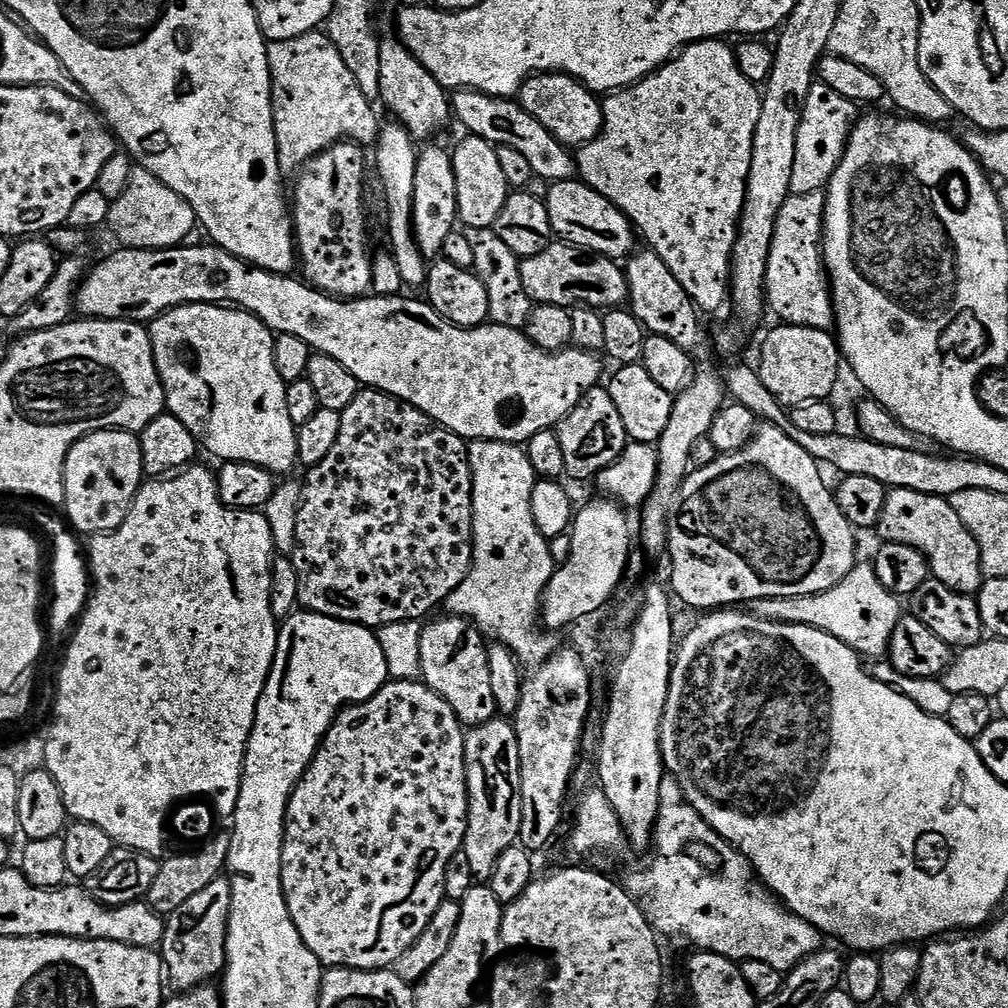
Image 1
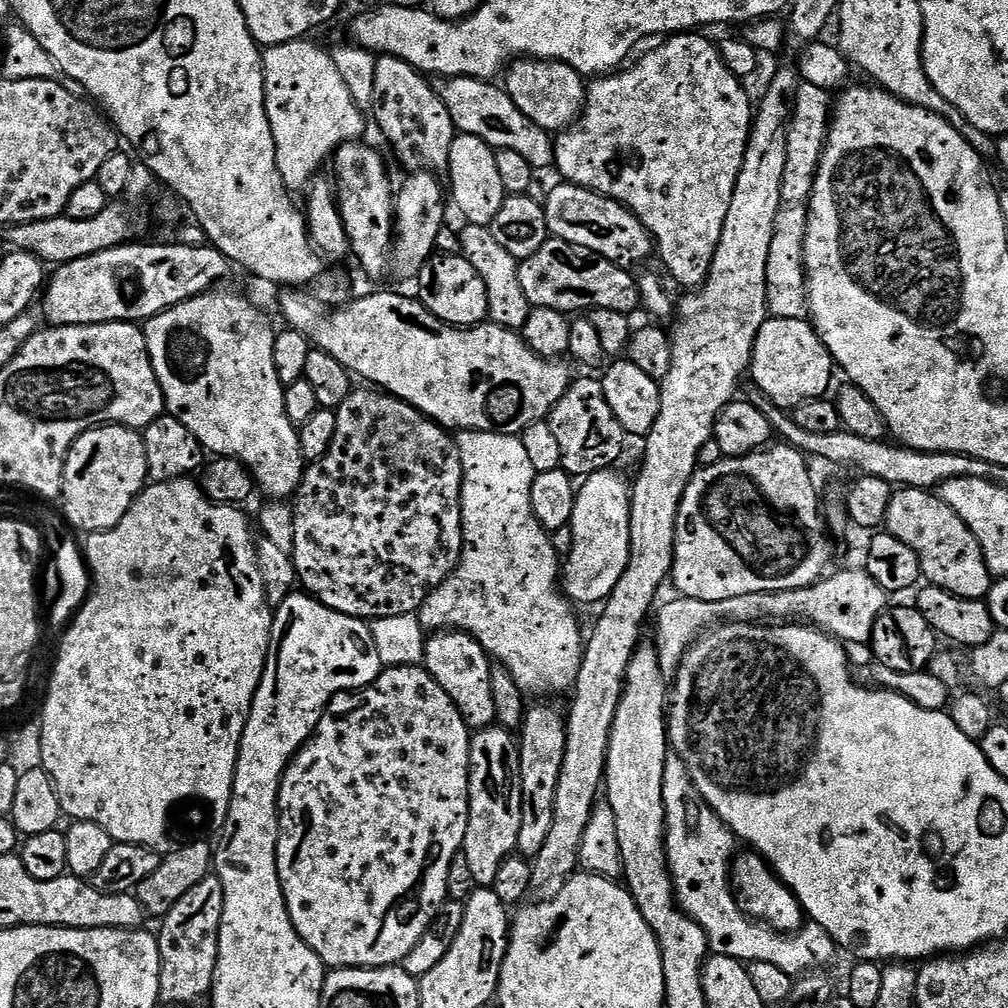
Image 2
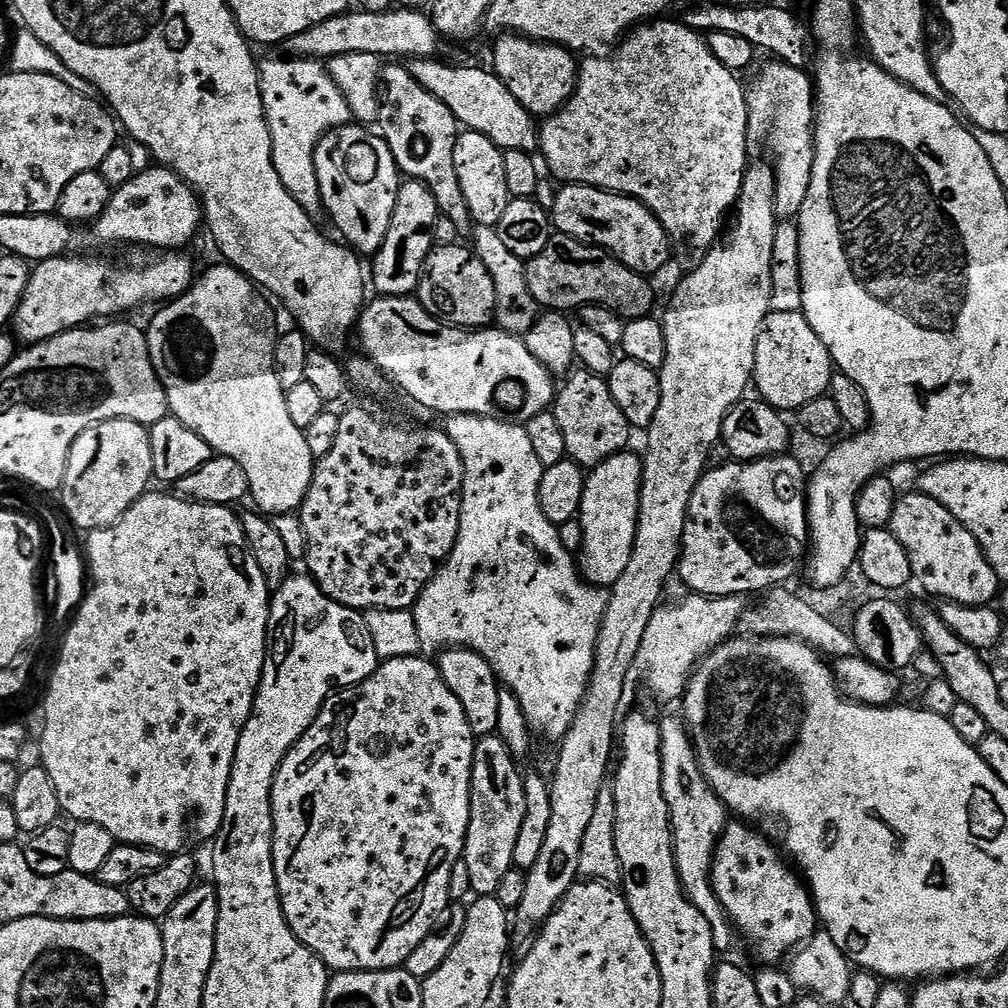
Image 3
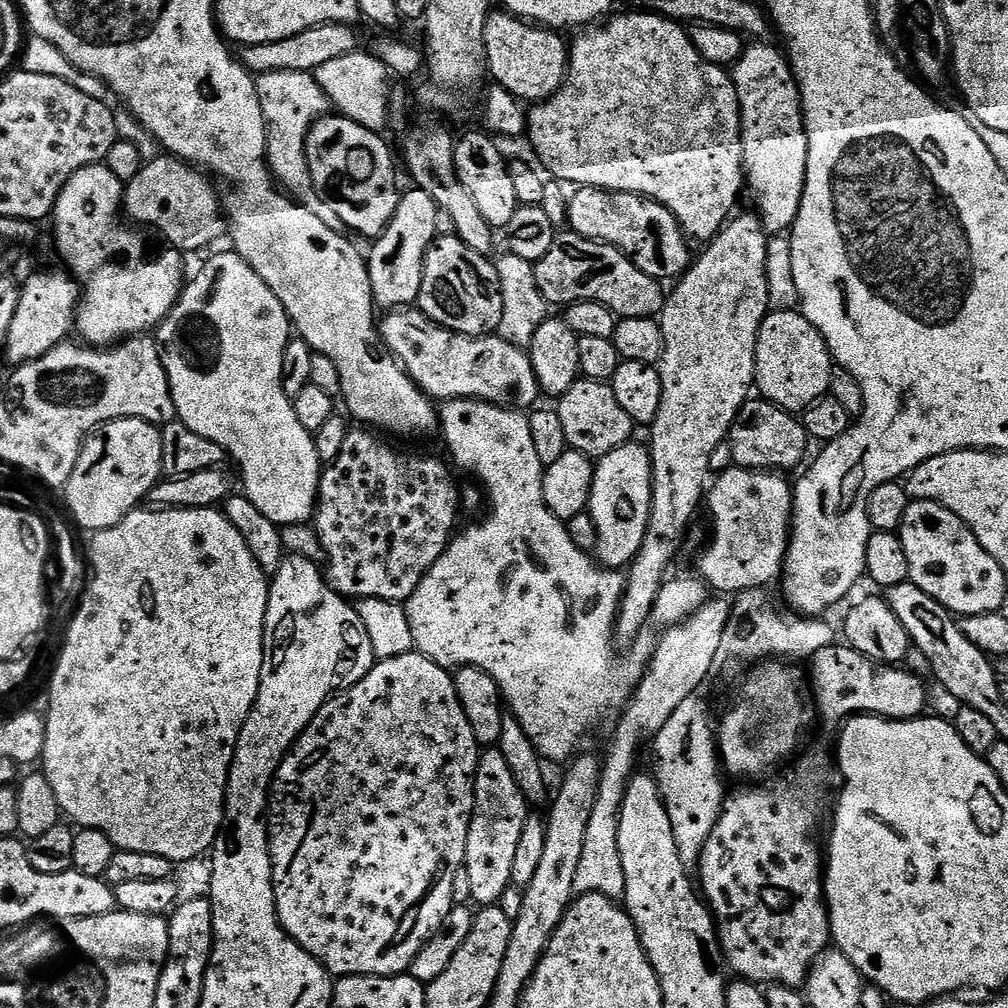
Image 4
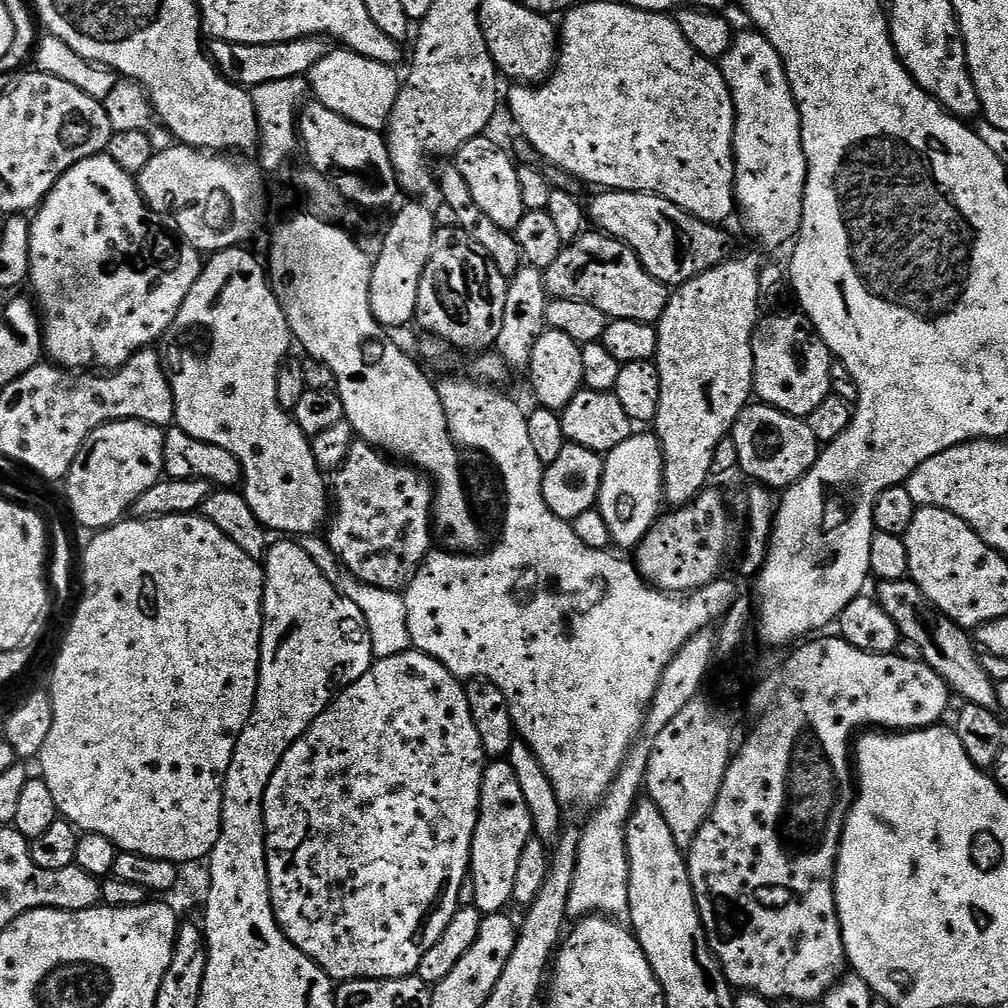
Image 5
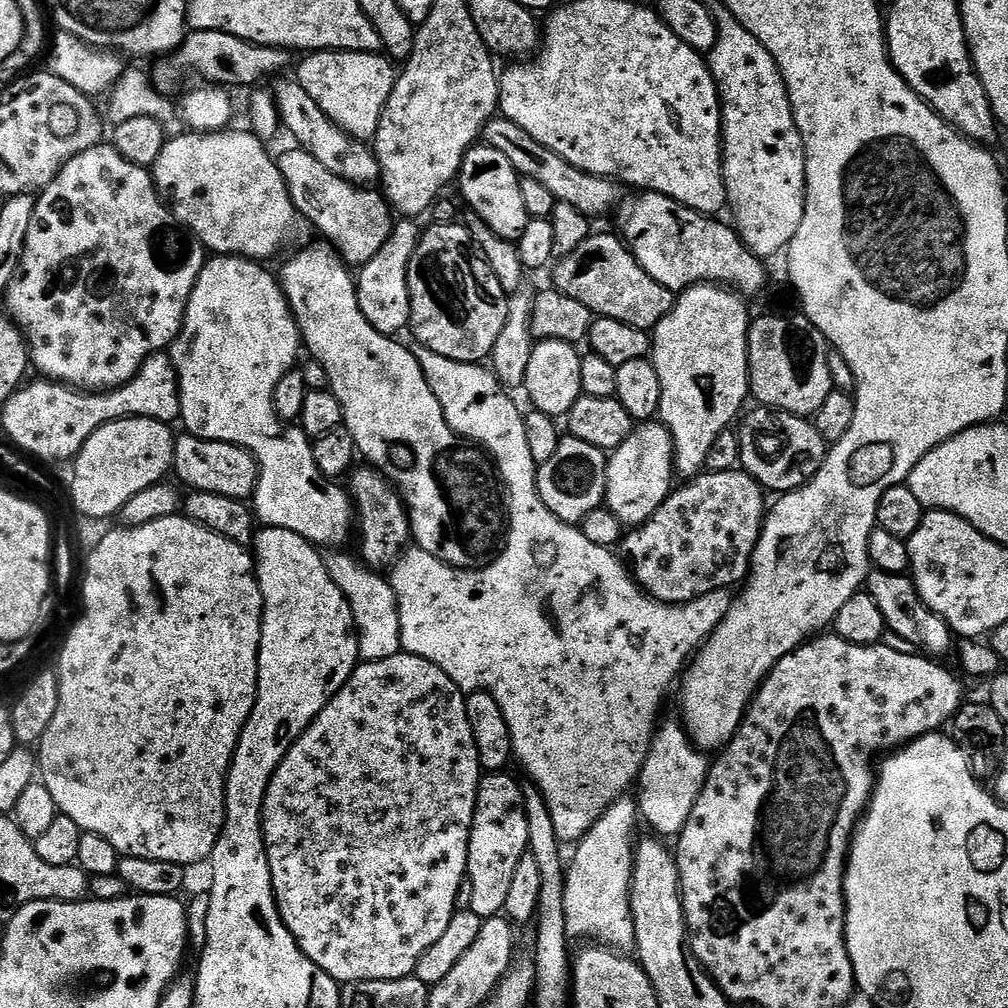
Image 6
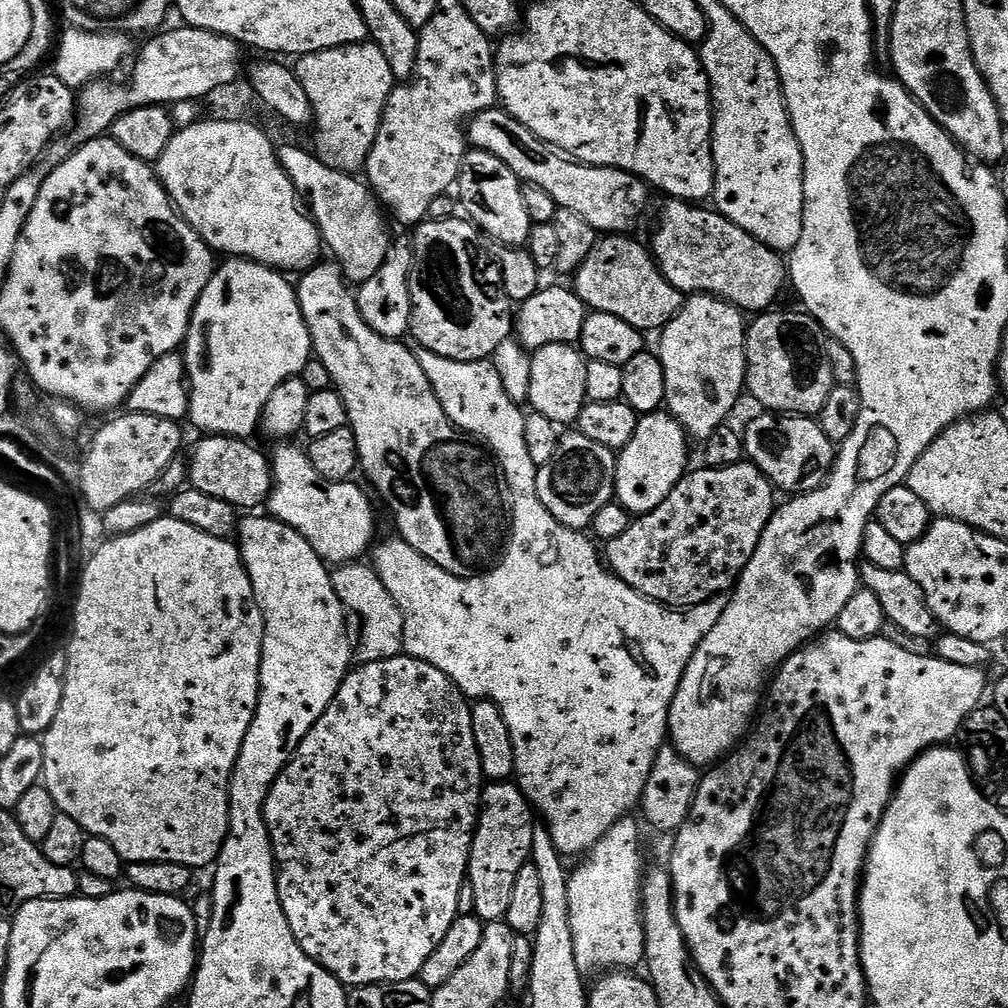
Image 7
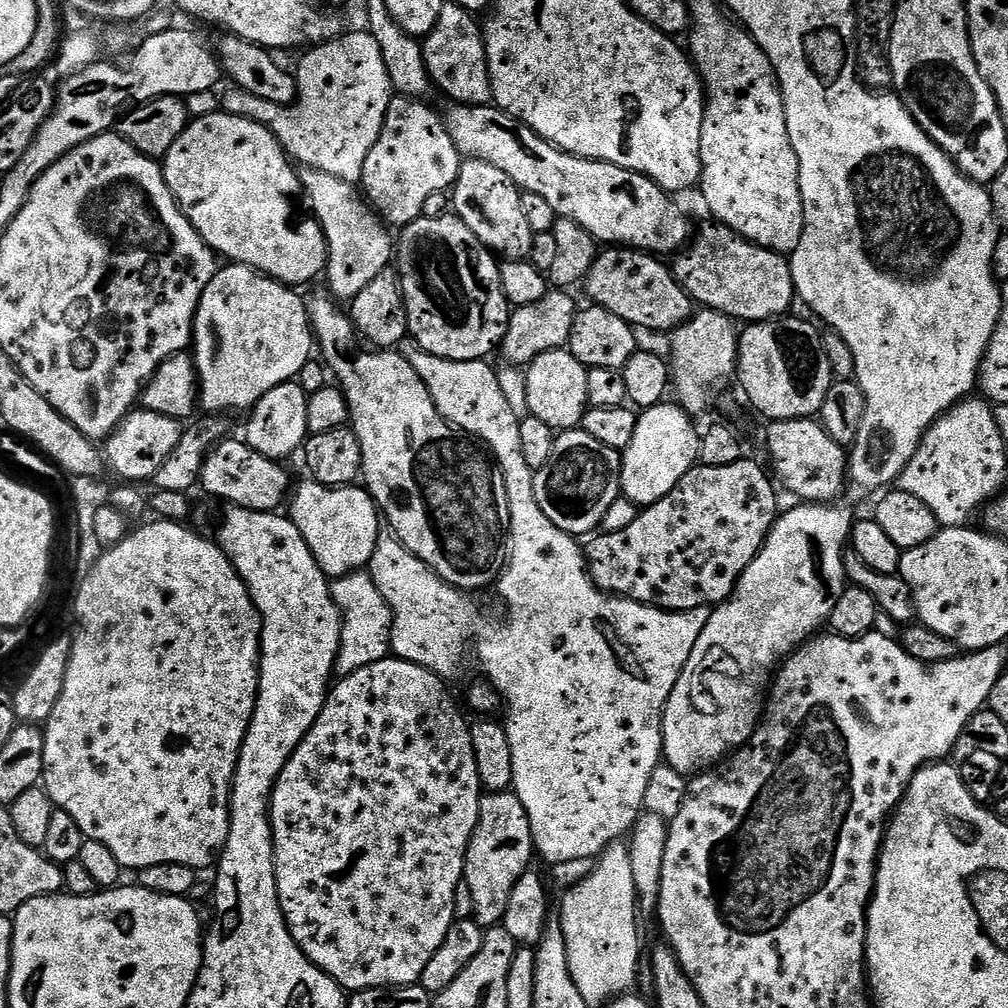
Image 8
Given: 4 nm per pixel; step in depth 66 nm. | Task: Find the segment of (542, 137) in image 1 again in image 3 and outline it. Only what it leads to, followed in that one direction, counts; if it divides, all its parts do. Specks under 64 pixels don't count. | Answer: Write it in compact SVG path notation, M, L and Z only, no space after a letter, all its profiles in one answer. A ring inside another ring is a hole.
M421 56L407 61L406 67L415 80L434 98L450 106L450 114L454 114L457 125L463 126L469 132L486 134L490 142L494 142L501 150L522 150L535 153L538 148L538 124L531 112L527 112L506 90L506 86L498 79L495 72L484 68L451 68L443 64L440 58Z

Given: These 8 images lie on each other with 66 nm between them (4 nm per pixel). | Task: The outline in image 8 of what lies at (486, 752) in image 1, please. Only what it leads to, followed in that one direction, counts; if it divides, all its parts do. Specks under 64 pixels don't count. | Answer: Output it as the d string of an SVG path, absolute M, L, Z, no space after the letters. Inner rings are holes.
M511 790L481 795L480 817L464 859L464 880L469 883L471 897L473 898L471 919L475 920L481 928L485 930L495 928L503 921L506 906L510 906L510 894L517 882L524 876L524 873L529 871L531 864L528 863L531 860L534 860L534 849L532 847L530 822L526 818L526 806L522 806L522 802L518 802L515 792Z

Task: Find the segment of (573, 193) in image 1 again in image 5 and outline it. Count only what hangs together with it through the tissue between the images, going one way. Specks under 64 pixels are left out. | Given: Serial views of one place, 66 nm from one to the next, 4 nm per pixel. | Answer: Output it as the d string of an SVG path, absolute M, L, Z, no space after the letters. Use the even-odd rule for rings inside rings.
M600 190L597 196L586 204L586 216L593 220L595 227L605 236L613 240L621 240L640 260L643 268L651 274L655 280L666 286L679 286L688 280L693 280L699 272L710 270L714 265L725 259L724 236L721 229L715 224L708 224L699 220L697 216L691 216L683 212L674 202L666 198L654 195L653 192L617 192L615 190Z

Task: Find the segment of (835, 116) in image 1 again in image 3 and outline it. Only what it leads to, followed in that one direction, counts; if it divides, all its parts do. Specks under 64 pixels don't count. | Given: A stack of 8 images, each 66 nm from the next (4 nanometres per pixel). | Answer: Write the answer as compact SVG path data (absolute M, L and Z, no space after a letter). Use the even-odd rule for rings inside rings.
M771 62L760 72L748 94L748 139L765 140L772 151L770 164L776 173L776 214L780 218L799 217L802 202L810 190L814 166L814 125L816 94L814 80L804 68Z

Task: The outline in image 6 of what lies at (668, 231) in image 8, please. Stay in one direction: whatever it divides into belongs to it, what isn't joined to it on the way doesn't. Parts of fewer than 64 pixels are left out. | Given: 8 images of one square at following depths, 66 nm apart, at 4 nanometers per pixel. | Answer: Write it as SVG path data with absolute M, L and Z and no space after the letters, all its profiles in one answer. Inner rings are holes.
M503 118L489 120L487 126L484 127L482 140L492 148L502 150L502 154L506 154L506 158L510 158L514 170L519 172L521 177L529 176L534 178L534 182L542 182L542 186L546 186L546 190L550 190L550 194L554 194L556 201L569 203L570 206L574 206L576 210L589 218L595 218L608 211L611 213L621 203L620 191L622 188L617 181L591 175L570 166L561 156L546 150L546 146L534 142L534 138L530 138L530 134L526 134L526 130L522 130L522 126L514 126L514 122ZM592 234L572 254L557 259L551 272L556 283L553 284L555 291L574 298L574 302L582 302L582 306L589 308L597 317L614 318L618 322L626 322L626 326L651 330L676 305L672 291L654 282L654 278L642 270L627 244L616 234Z

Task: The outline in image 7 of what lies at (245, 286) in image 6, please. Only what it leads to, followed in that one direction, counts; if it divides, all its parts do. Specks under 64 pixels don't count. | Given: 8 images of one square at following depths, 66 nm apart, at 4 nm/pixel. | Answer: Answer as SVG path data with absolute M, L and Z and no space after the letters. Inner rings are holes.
M232 258L224 263L228 264L221 268L219 265L210 282L206 282L182 345L188 381L187 419L204 434L252 438L257 435L262 410L270 394L274 394L282 382L299 377L306 362L313 359L312 339L302 318L296 289L291 283L288 285L287 275L243 258ZM284 442L277 448L280 449L270 456L272 492L266 501L267 515L302 534L325 564L339 566L359 561L363 557L360 555L373 547L372 535L376 532L367 494L353 482L324 480L322 474L314 470L303 447L295 448L292 442Z

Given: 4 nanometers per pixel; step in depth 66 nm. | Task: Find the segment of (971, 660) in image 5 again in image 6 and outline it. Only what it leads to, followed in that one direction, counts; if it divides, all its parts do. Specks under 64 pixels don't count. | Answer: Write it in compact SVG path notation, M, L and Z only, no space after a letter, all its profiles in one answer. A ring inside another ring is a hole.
M872 570L868 573L866 591L869 596L878 602L878 610L882 610L882 618L887 631L901 636L917 653L929 658L944 658L948 651L954 648L954 633L951 626L944 621L934 610L924 604L924 599L918 594L916 585L907 575L898 572L882 572Z

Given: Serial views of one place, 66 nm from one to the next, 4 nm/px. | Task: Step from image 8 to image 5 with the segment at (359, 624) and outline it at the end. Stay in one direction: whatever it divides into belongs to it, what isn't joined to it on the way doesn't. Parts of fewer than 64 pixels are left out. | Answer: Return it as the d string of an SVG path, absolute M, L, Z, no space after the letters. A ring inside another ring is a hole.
M323 535L302 536L299 537L298 542L304 547L306 554L310 554L310 558L314 558L318 570L322 570L322 574L326 574L326 578L333 586L347 600L354 602L354 606L358 606L358 610L363 616L368 630L372 655L376 660L390 658L394 654L402 654L412 648L410 630L406 622L406 606L404 605L404 597L400 592L382 590L378 586L370 586L360 580L356 580L344 569L343 564L340 563L340 560L334 554L334 550L330 550L327 539Z

